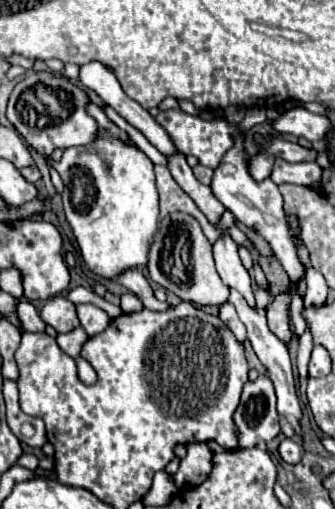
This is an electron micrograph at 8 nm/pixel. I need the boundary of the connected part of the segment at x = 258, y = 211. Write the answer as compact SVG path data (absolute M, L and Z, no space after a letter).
M242 135L236 137L234 147L224 155L224 159L220 161L220 165L214 169L214 177L212 177L212 191L214 195L220 199L220 203L234 213L234 217L244 223L250 229L256 229L272 247L272 251L276 253L278 261L282 263L288 279L292 285L298 283L298 279L304 277L304 265L300 263L296 249L292 249L292 239L288 233L288 225L284 219L284 201L282 195L278 191L278 185L272 179L264 179L264 181L254 181L248 173L248 157L244 153L244 145L242 145Z

